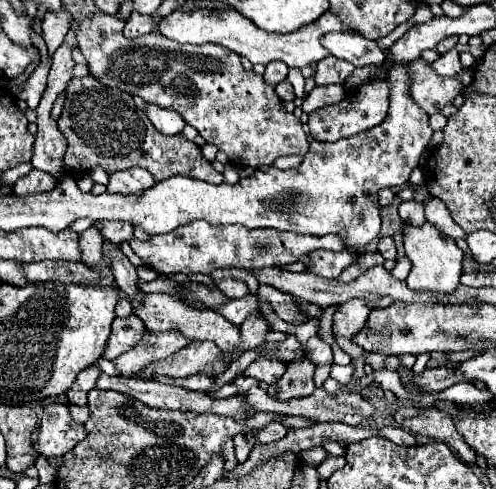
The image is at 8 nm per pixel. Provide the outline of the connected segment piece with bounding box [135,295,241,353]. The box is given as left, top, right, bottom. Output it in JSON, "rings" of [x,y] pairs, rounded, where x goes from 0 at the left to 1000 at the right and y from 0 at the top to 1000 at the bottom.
{"rings":[[[284,603],[284,611],[292,611],[292,620],[284,620],[284,628],[276,628],[272,644],[288,652],[292,669],[300,677],[333,677],[333,673],[357,673],[373,685],[381,685],[393,697],[429,697],[450,722],[474,722],[486,706],[486,677],[478,665],[462,661],[458,652],[450,652],[442,640],[429,640],[425,632],[389,632],[377,620],[369,620],[357,607],[341,607],[341,603]]]}

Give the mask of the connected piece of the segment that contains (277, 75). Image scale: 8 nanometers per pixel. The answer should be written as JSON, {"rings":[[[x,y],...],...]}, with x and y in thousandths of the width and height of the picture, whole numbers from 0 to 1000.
{"rings":[[[546,125],[546,129],[538,133],[534,149],[530,149],[530,162],[534,162],[534,170],[546,170],[546,174],[554,178],[558,170],[567,170],[567,166],[579,162],[579,149],[583,149],[583,137],[579,137],[575,129],[567,129],[567,125]]]}

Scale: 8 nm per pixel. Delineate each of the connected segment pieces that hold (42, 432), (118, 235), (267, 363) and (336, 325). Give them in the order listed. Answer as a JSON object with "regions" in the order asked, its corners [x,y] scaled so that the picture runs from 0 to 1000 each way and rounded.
{"regions":[[[[107,824],[91,832],[71,914],[91,935],[123,935],[167,902],[171,890],[167,869],[143,857],[135,828]]],[[[208,452],[208,485],[224,497],[248,497],[268,485],[268,460],[252,452]]],[[[518,730],[494,759],[498,771],[510,771],[530,783],[558,783],[571,763],[575,763],[575,742],[534,734],[534,730]]],[[[708,611],[704,620],[683,624],[671,644],[671,685],[716,701],[716,685],[736,669],[744,636],[748,628],[728,611]]]]}

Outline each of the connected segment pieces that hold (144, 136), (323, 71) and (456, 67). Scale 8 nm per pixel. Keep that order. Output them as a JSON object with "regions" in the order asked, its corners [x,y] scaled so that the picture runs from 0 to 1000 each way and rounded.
{"regions":[[[[179,153],[171,162],[143,162],[131,194],[127,231],[115,243],[119,268],[139,288],[127,350],[171,358],[192,342],[208,342],[224,358],[232,350],[284,342],[296,346],[313,370],[329,370],[349,358],[389,362],[417,374],[450,370],[450,358],[429,346],[389,288],[369,276],[325,276],[300,247],[296,231],[276,223],[260,190],[224,182]]],[[[655,117],[639,129],[639,149],[635,149],[635,170],[639,174],[692,174],[708,149],[716,145],[716,137],[708,129],[696,129],[692,121],[675,121],[675,117]]],[[[921,100],[913,104],[901,104],[897,112],[889,112],[881,125],[869,129],[869,141],[881,149],[881,153],[901,153],[901,157],[913,157],[921,153],[925,145],[933,145],[929,129],[925,129],[925,108]]]]}

